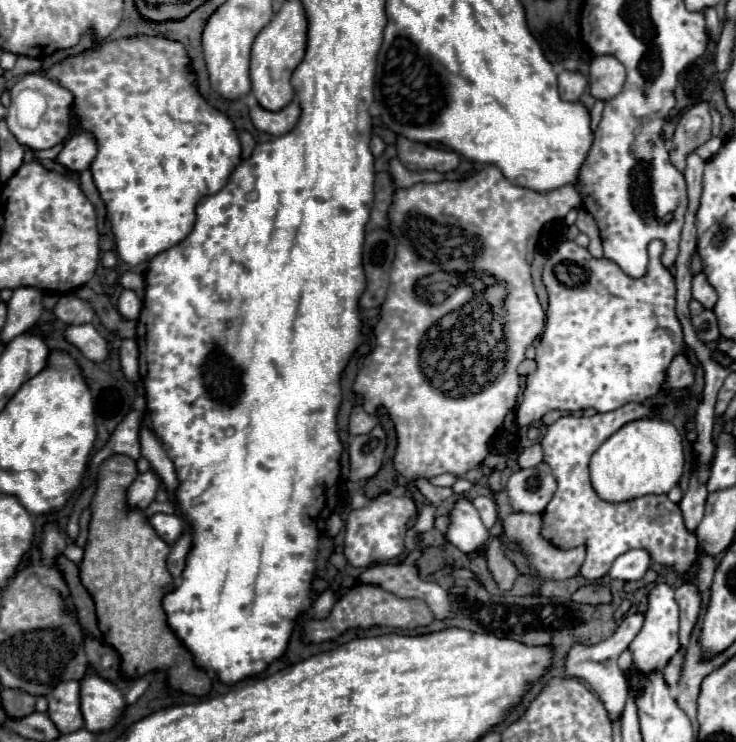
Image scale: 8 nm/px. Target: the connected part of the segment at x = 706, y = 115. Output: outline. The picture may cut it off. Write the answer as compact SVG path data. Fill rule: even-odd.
M700 102L692 106L678 122L676 134L672 138L672 150L670 150L670 162L684 172L686 158L696 152L708 138L710 138L710 106Z

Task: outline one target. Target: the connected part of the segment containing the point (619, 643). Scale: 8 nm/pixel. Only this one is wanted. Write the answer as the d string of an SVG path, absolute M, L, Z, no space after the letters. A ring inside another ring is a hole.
M634 612L634 614L628 614L622 624L618 626L618 630L604 642L600 644L594 644L594 646L584 646L584 644L578 644L574 646L568 656L566 656L566 672L568 674L574 674L574 676L582 676L590 686L592 690L598 694L598 698L602 700L606 712L608 712L608 718L610 722L618 722L624 714L624 704L626 704L626 698L628 698L628 686L626 686L626 678L624 674L620 672L618 668L618 656L622 650L626 650L630 646L630 642L634 640L634 636L640 632L644 624L644 612Z

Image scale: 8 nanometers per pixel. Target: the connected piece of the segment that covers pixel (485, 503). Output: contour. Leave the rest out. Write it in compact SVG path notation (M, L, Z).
M478 496L472 502L474 502L474 506L476 506L476 510L478 510L480 518L482 518L482 522L488 524L488 526L492 526L496 522L496 506L494 506L494 500L492 498L486 498L486 496Z

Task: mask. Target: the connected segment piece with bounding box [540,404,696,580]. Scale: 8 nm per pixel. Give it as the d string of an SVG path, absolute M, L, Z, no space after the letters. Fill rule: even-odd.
M626 404L614 412L594 414L590 418L564 416L548 426L540 442L544 448L544 462L552 468L554 478L558 482L558 490L542 514L542 536L552 546L562 550L586 546L586 564L590 564L590 580L606 576L612 562L632 548L648 550L658 564L674 566L678 572L686 572L696 560L696 536L682 526L680 508L678 504L670 502L666 494L610 504L600 500L590 484L588 460L600 448L600 444L608 440L614 432L618 432L624 424L654 416L658 416L658 410L648 408L644 404Z

